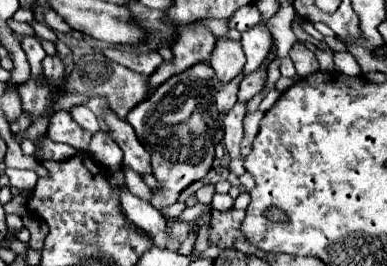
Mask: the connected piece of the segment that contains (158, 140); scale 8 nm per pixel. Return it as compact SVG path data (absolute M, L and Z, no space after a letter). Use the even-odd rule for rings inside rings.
M196 63L194 67L172 75L166 79L158 91L154 91L146 101L136 105L126 121L134 127L138 141L146 151L150 151L150 167L152 175L158 181L158 189L154 189L150 203L156 209L168 207L178 201L180 193L192 185L194 181L206 177L214 161L214 147L224 137L224 117L236 103L238 85L244 75L236 77L232 83L218 83L214 69L204 63ZM178 135L184 135L178 139Z

